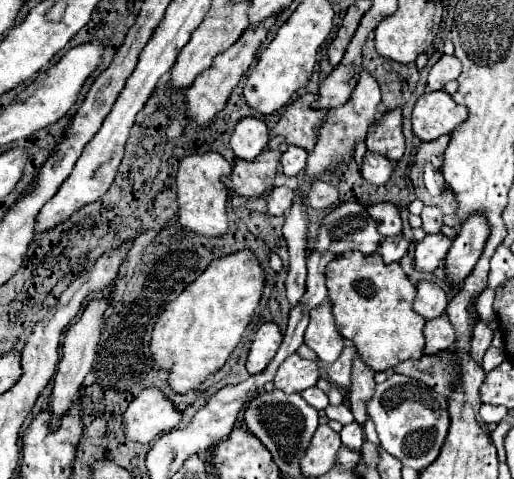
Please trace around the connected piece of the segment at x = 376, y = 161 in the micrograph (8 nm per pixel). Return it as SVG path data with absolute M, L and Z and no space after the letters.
M365 152L363 156L363 164L361 164L361 176L373 184L373 186L383 186L389 176L393 172L391 160L387 160L381 154L373 154L373 152Z

